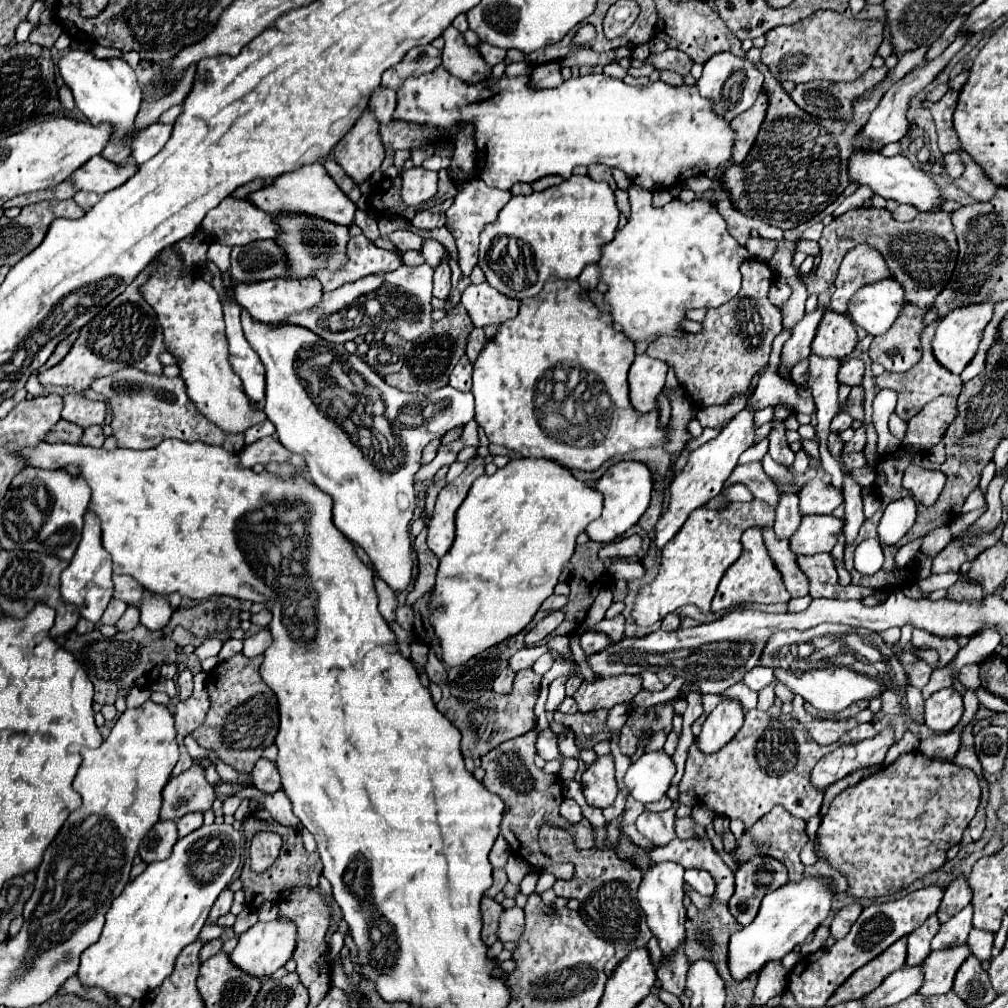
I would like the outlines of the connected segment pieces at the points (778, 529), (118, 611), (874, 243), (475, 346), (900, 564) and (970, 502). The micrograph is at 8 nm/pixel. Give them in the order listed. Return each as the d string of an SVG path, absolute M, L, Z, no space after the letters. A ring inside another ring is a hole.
M783 493L777 507L775 507L775 523L773 523L773 531L777 537L791 537L793 531L799 527L801 523L801 513L797 507L797 495L793 493Z
M111 599L109 607L105 609L105 613L101 617L101 623L103 625L115 625L119 621L119 617L125 613L125 609L127 609L127 603L121 603L119 599Z
M859 207L833 219L831 225L823 229L823 235L819 239L821 263L817 271L803 275L809 293L817 293L817 295L823 293L835 281L837 269L845 253L861 243L881 253L881 257L889 267L891 277L897 283L901 283L901 287L905 287L905 299L923 309L927 309L937 297L937 293L943 291L945 283L953 275L955 261L957 261L957 239L955 239L951 215L947 211L919 213L913 221L899 223L891 217L887 209Z
M473 329L473 333L469 335L469 341L467 341L467 357L469 357L471 363L477 361L483 345L485 345L485 333L483 333L483 329Z
M921 539L909 541L907 545L899 547L899 551L897 551L897 555L895 555L895 563L893 563L893 573L901 571L901 569L913 559L913 555L919 551L919 547L921 547Z
M979 487L971 493L971 497L967 497L967 501L965 501L965 505L961 507L961 513L959 515L965 515L965 513L969 513L969 511L973 511L973 509L979 509L979 507L983 507L985 505L985 497L981 495L981 491L979 491Z

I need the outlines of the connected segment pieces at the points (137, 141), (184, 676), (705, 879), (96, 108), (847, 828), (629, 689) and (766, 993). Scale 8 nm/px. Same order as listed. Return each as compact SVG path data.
M155 123L155 125L139 131L131 143L133 161L137 165L141 165L141 163L149 161L151 157L155 157L169 141L171 131L173 131L173 125L165 125L165 123Z
M185 669L185 671L179 673L177 687L179 687L179 699L181 699L181 701L189 699L189 695L193 693L193 675L191 675L189 669Z
M685 869L685 881L701 895L711 897L715 893L715 883L713 877L707 871L701 869Z
M72 50L59 59L59 75L73 91L75 105L89 119L89 123L109 123L113 127L111 141L119 141L133 129L143 93L137 85L133 69L121 57L97 59L89 51Z
M909 751L889 767L881 767L833 799L827 815L821 819L815 853L847 879L849 897L877 899L893 895L945 865L949 847L961 841L963 831L979 809L979 803L981 787L975 771L941 759L929 759L919 751Z
M617 675L609 679L597 679L595 683L581 683L573 695L581 713L611 709L619 703L631 703L641 691L641 679L637 675Z
M779 961L767 963L759 973L759 983L755 987L751 1007L763 1007L771 997L781 995L787 989L787 975L789 971L785 971Z

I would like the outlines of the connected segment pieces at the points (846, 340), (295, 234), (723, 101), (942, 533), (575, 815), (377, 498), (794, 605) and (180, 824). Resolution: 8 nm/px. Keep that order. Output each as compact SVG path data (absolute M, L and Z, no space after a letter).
M827 309L823 321L819 323L817 335L811 343L811 351L819 357L845 359L855 349L855 345L857 345L855 325L845 315Z
M279 215L277 223L281 225L283 233L277 239L277 245L285 251L289 263L291 263L291 275L289 277L309 277L315 269L329 269L337 271L345 265L345 251L349 241L349 229L343 225L327 223L317 217L309 215Z
M753 47L745 59L737 59L733 53L719 53L705 63L703 75L697 81L697 89L701 97L711 99L715 115L723 117L725 121L733 121L739 113L747 111L755 103L763 87L763 75L755 67L755 63L759 61L759 55L761 55L761 49Z
M949 525L940 528L930 531L923 537L921 551L931 558L939 554L952 540Z
M565 799L565 801L561 803L561 807L559 807L559 813L561 813L561 817L563 817L569 825L575 825L575 823L579 823L579 821L583 819L581 807L579 807L573 799Z
M243 309L243 315L241 315L241 321L243 321L243 329L245 329L245 335L247 335L247 341L251 343L251 347L257 351L257 355L261 357L261 361L263 361L263 365L265 365L265 379L267 379L267 385L265 385L265 407L263 407L263 411L265 411L265 415L267 415L267 419L275 425L275 429L277 429L277 437L279 437L279 443L285 447L285 449L289 449L291 453L299 453L299 455L303 455L303 459L305 459L305 463L307 463L307 471L309 471L309 475L311 475L311 481L321 489L321 491L325 491L325 493L329 493L331 497L333 497L333 523L335 523L335 527L351 541L351 543L355 543L355 545L359 545L359 547L363 547L363 551L367 553L367 557L371 559L371 563L373 563L373 567L375 567L375 571L377 571L377 575L379 575L379 579L383 579L393 591L405 591L407 589L407 585L411 583L411 579L413 579L413 557L411 557L411 539L409 539L409 523L411 523L411 519L413 519L413 513L415 513L415 501L417 501L417 497L415 497L415 489L413 489L413 475L419 471L419 467L421 467L421 451L423 451L423 447L429 443L429 441L433 441L433 439L437 439L437 437L443 437L449 429L455 429L455 427L463 427L465 423L469 423L471 419L473 419L473 395L471 393L463 393L463 391L453 391L453 387L441 387L441 389L437 389L437 391L433 391L433 393L405 393L405 391L399 391L399 389L395 389L395 387L389 387L385 381L383 381L383 377L379 377L363 359L359 359L357 355L349 355L347 357L347 363L351 365L351 369L355 369L363 379L365 379L365 383L367 385L375 385L377 389L381 389L381 393L383 393L383 401L385 401L385 419L389 421L389 429L391 429L391 437L379 437L379 433L377 431L371 431L371 427L367 429L367 427L357 427L357 435L349 435L345 429L343 429L343 425L341 423L337 423L335 419L331 419L331 417L327 417L325 413L321 413L319 409L317 409L317 405L309 399L309 395L307 395L307 391L303 389L303 385L301 385L301 381L299 381L299 377L297 377L297 373L293 371L293 361L297 361L297 351L301 351L301 347L309 347L309 345L331 345L334 347L333 343L327 343L327 341L323 341L319 335L315 335L313 331L309 331L309 329L305 329L305 327L297 327L297 325L283 325L283 327L271 327L271 325L265 325L265 323L253 323L253 319L251 319L251 315Z
M809 595L801 598L791 598L788 602L788 612L796 613L805 610L813 601L813 598Z
M187 813L185 817L181 817L177 821L177 833L179 833L179 837L185 837L191 831L199 829L201 825L203 825L203 813Z

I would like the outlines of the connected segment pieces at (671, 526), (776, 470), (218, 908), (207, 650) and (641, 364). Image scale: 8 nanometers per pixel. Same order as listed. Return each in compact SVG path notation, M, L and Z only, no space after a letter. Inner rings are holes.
M743 409L739 411L727 425L725 429L719 433L719 437L707 441L705 445L701 445L699 449L691 451L687 465L683 467L681 473L675 475L675 479L671 481L669 487L669 503L665 513L661 513L659 521L655 523L655 545L657 549L663 549L663 545L675 537L675 533L679 531L679 527L685 523L685 519L689 517L691 511L703 507L705 503L709 503L713 497L719 495L719 491L723 489L725 481L729 479L729 475L733 473L739 455L749 449L753 445L755 439L755 427L753 427L753 411Z
M769 454L766 455L767 456L764 456L761 461L766 474L771 477L777 477L778 479L784 480L786 483L791 484L791 481L793 479L792 472L787 467L775 463L772 460L771 456L768 456Z
M225 889L225 891L217 897L217 901L215 901L215 905L213 905L211 913L209 913L209 923L215 923L221 915L229 913L231 903L233 903L233 893L231 893L229 889Z
M205 639L197 649L195 649L195 655L199 659L207 659L207 657L213 657L219 653L219 639Z
M637 355L629 369L629 395L631 405L641 415L659 409L659 393L665 387L667 363L649 355Z

